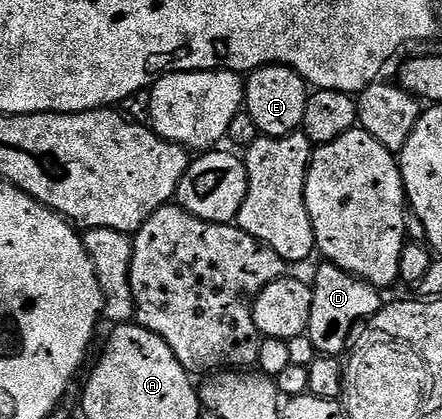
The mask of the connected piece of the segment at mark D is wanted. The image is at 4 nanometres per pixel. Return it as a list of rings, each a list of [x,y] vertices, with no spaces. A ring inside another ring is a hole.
[[[323,262],[320,265],[311,284],[313,306],[309,310],[305,335],[312,340],[316,353],[342,357],[348,351],[349,341],[356,329],[372,316],[377,315],[380,308],[384,307],[385,300],[379,297],[382,296],[380,289],[366,284],[353,273],[346,272],[344,268],[339,268],[330,262]],[[351,331],[353,331],[352,336]],[[347,339],[349,339],[348,344]]]

